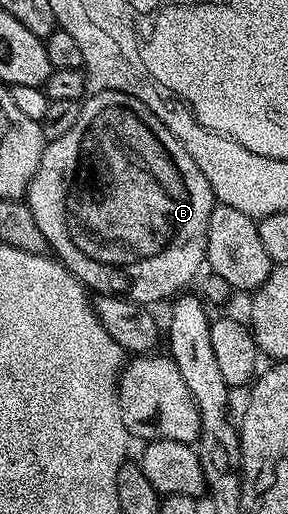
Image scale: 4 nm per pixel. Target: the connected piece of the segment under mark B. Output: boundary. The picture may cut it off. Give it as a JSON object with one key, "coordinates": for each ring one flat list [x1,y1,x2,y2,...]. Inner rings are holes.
{"coordinates":[[101,88,98,91,98,94,90,93,81,102,78,122,64,136,59,136,59,140,46,145,43,156,39,160,39,168,27,191,31,216,35,220,35,224,39,224,39,232,43,232,43,236,47,236,47,244,57,261,62,262,68,270,76,271,86,287,98,286,98,291,121,294,123,288,117,283,116,276,101,270,101,266,110,266,113,270,125,266,126,276,133,278,137,274,137,262,145,262,150,258,153,263,149,266,149,274,151,277,157,278,157,282,147,283,145,290,153,298,167,297,166,299,168,299,178,293,177,286,173,282,191,281,193,273,205,262,205,233,215,205,213,189,211,184,207,184,207,176,203,176,203,172,199,172,199,164,195,164,195,160,191,160,191,156,187,156,187,148,183,148,183,144,179,144,179,140,175,140,175,136,163,124,163,120,159,120,159,116,155,116,155,112,151,112,151,108,147,108,147,104,118,90]]}

